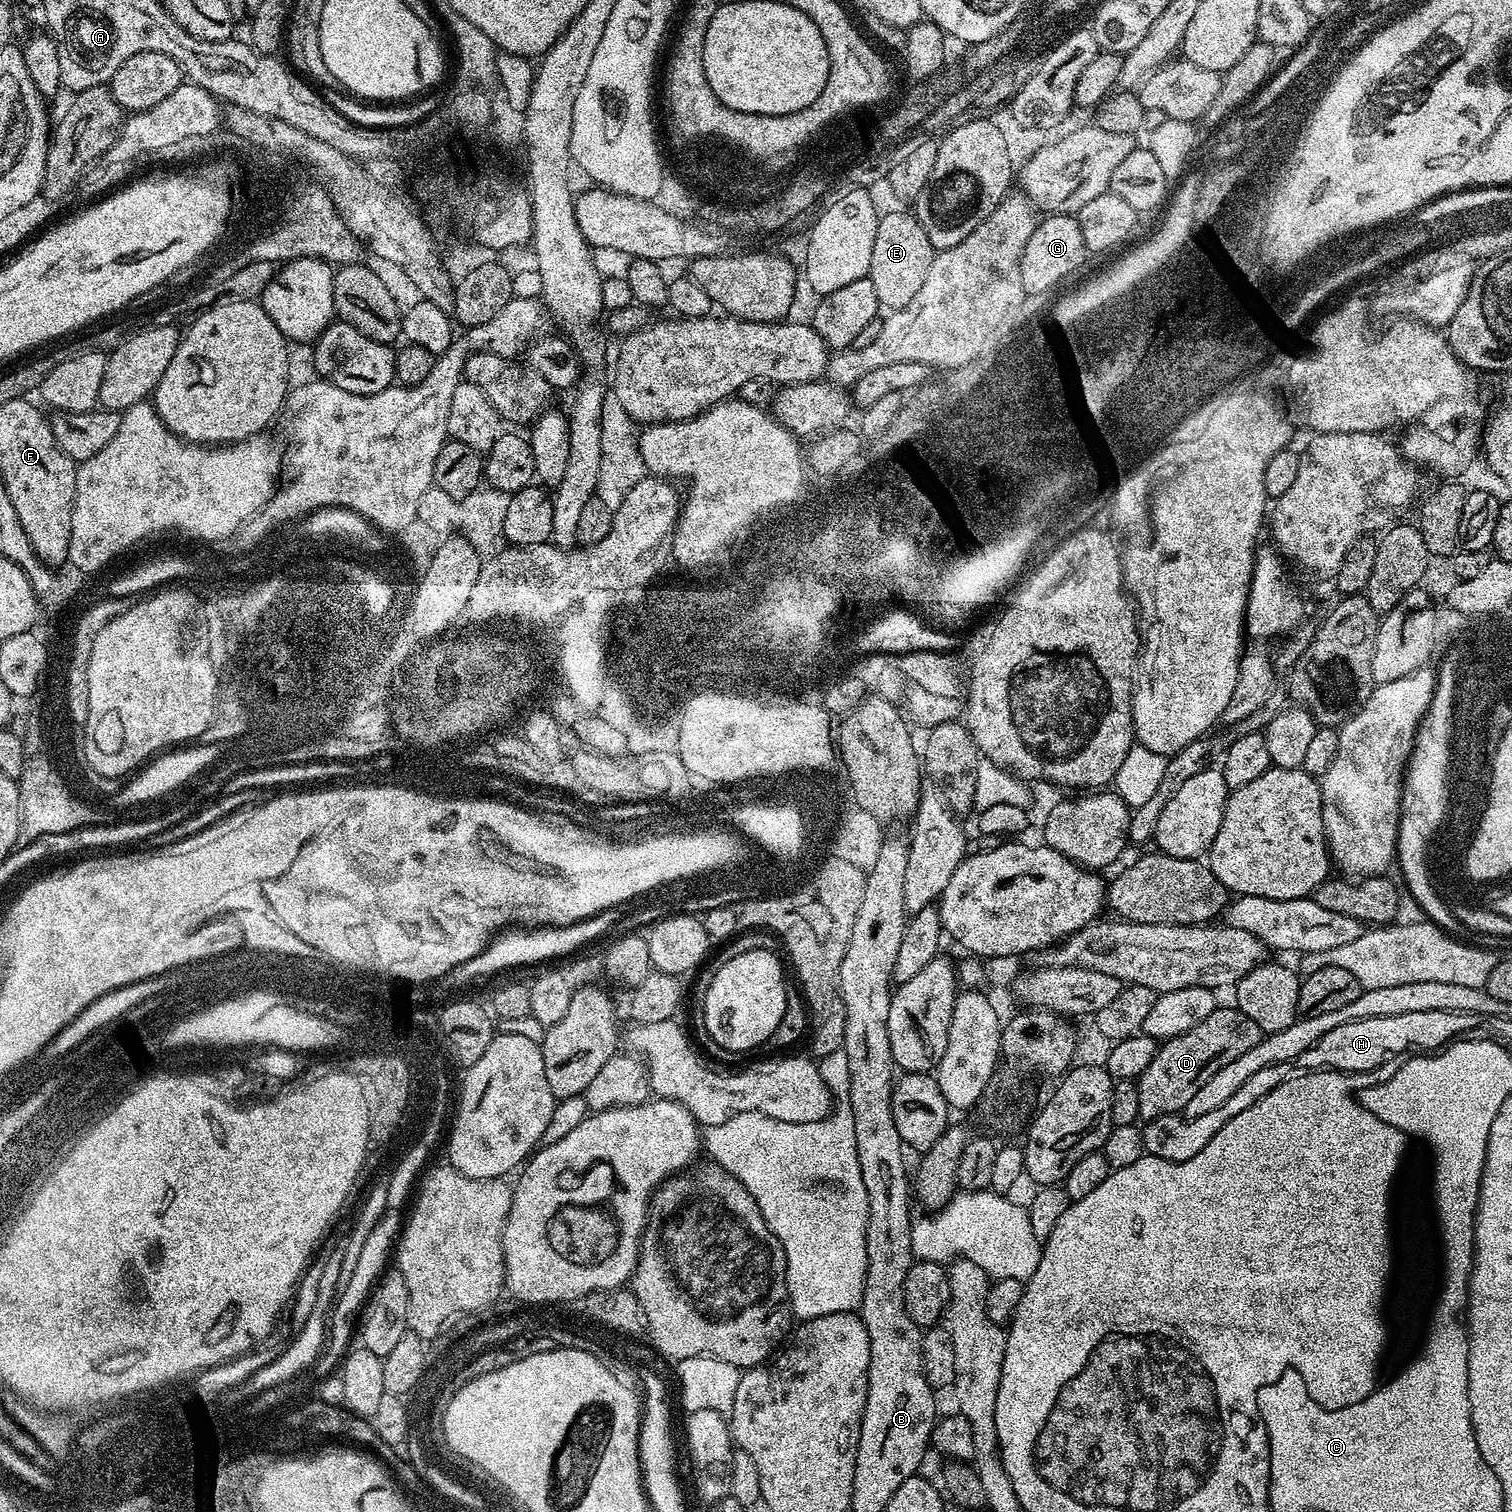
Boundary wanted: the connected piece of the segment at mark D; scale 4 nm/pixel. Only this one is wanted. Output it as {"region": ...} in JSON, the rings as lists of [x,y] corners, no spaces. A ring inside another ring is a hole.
{"region":[[[1218,1006],[1210,1018],[1198,1022],[1194,1030],[1186,1030],[1186,1034],[1178,1034],[1174,1038],[1163,1041],[1154,1054],[1154,1062],[1146,1066],[1146,1070],[1138,1081],[1138,1110],[1140,1120],[1147,1122],[1159,1116],[1175,1116],[1183,1113],[1186,1102],[1194,1098],[1196,1091],[1212,1077],[1222,1066],[1234,1062],[1246,1050],[1258,1046],[1262,1033],[1258,1022],[1253,1022],[1242,1014],[1235,1006]]]}

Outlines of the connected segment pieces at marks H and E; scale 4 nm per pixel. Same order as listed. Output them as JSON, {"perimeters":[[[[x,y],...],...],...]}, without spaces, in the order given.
{"perimeters":[[[[1442,1010],[1407,1012],[1397,1016],[1371,1016],[1365,1020],[1342,1022],[1328,1032],[1328,1070],[1372,1072],[1391,1056],[1404,1052],[1412,1044],[1412,1036],[1440,1036],[1444,1032],[1446,1014]]],[[[885,211],[878,222],[874,254],[870,258],[867,275],[867,279],[874,282],[878,302],[888,310],[905,308],[907,304],[914,302],[914,298],[922,290],[922,284],[926,282],[926,274],[930,274],[933,255],[934,249],[927,231],[911,211]]]]}

